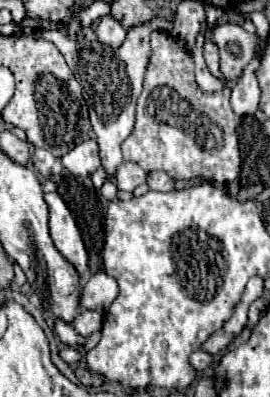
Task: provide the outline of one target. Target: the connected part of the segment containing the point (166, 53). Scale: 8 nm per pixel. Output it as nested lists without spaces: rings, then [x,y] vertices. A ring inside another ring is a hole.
[[[155,31],[151,35],[151,61],[145,73],[143,93],[137,101],[135,129],[121,145],[123,159],[135,161],[147,173],[161,169],[173,179],[201,177],[215,183],[235,181],[241,167],[237,141],[241,117],[231,109],[229,95],[231,89],[227,85],[217,93],[201,91],[195,83],[191,53],[175,37]],[[165,91],[177,95],[155,95]]]

